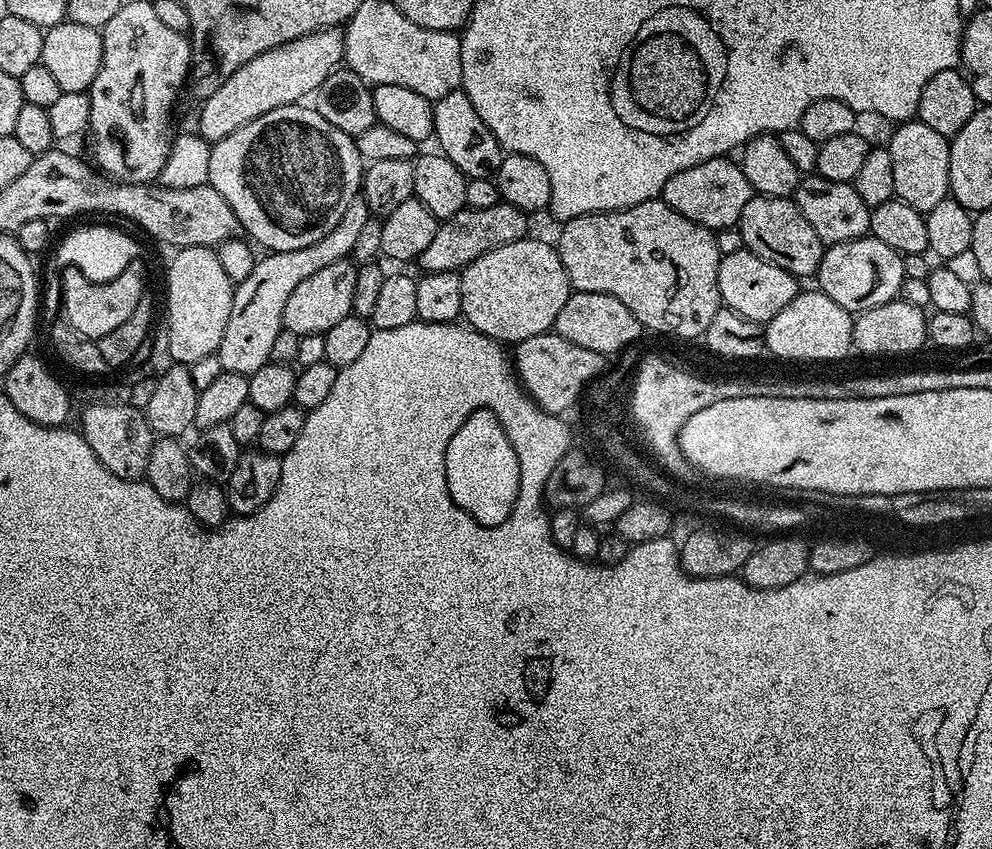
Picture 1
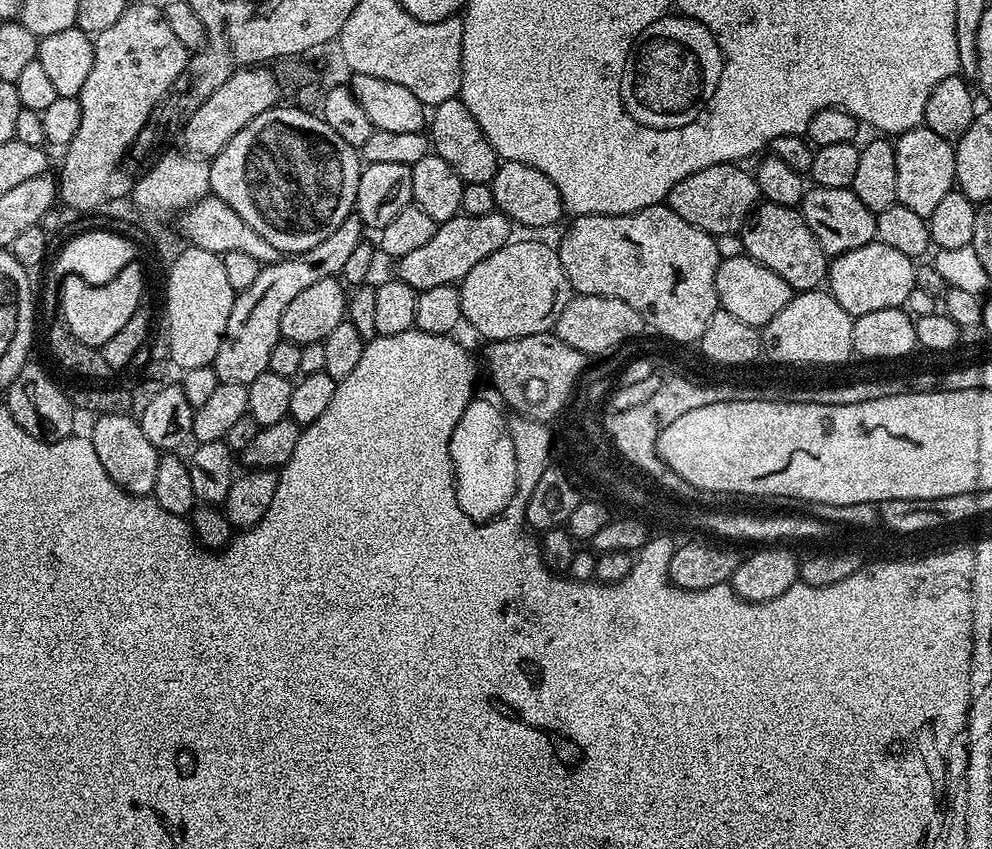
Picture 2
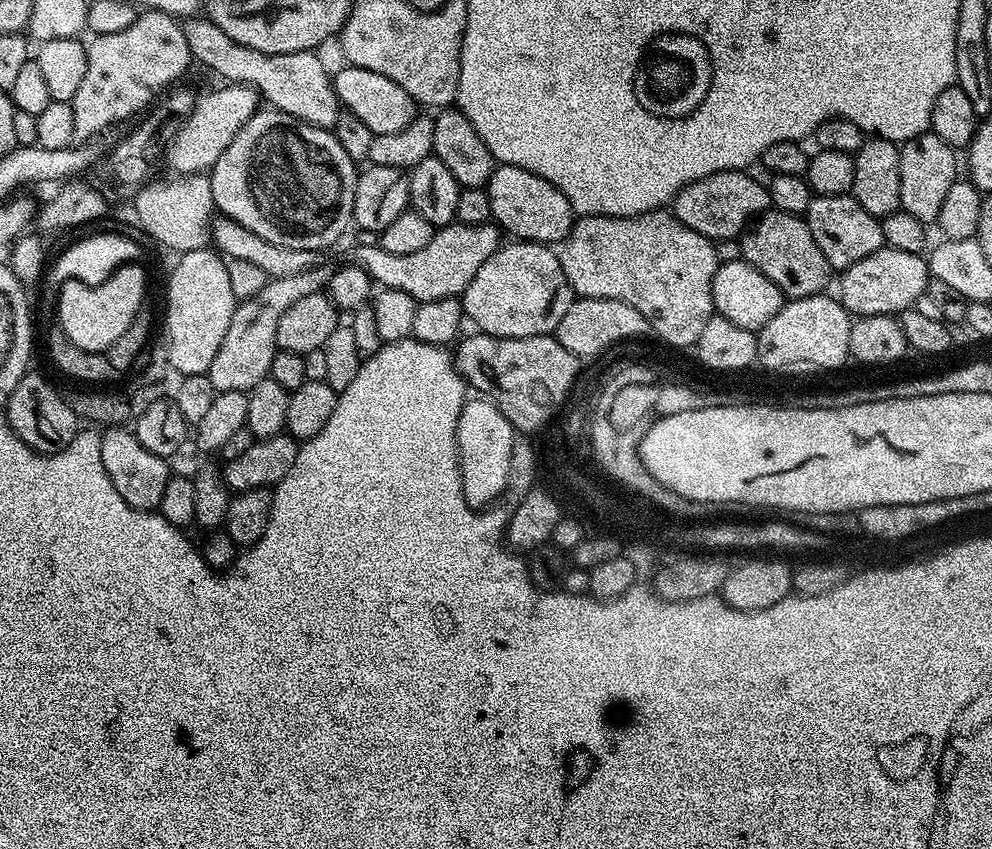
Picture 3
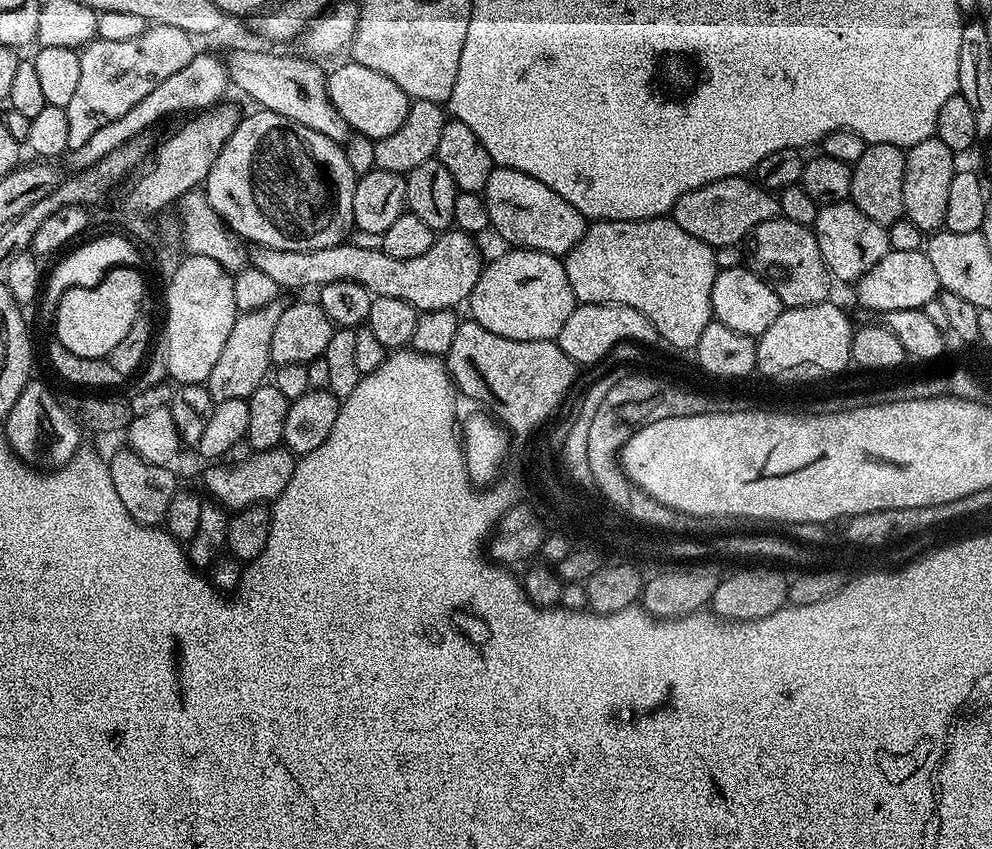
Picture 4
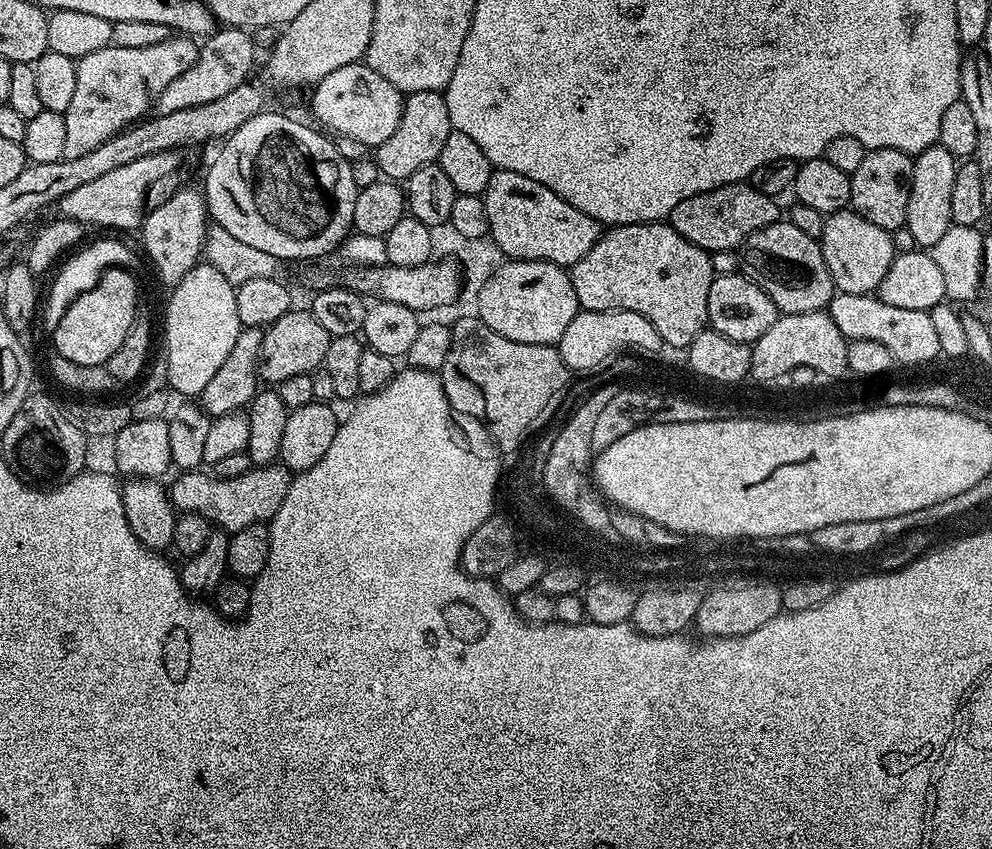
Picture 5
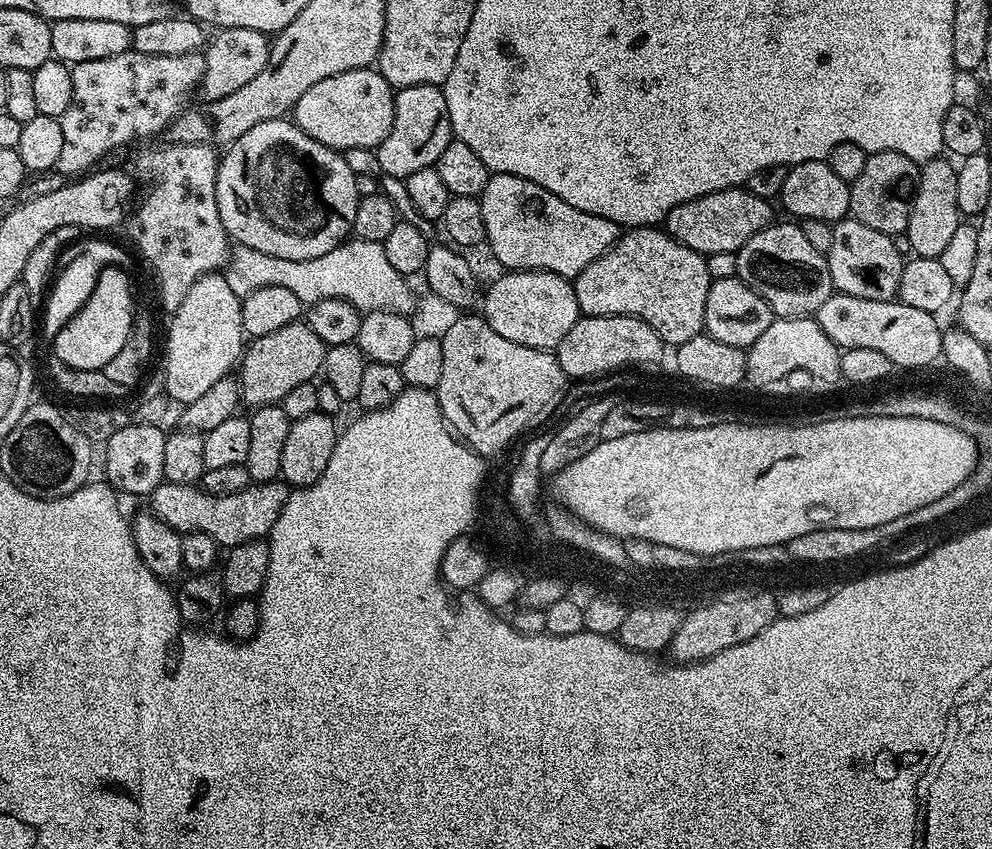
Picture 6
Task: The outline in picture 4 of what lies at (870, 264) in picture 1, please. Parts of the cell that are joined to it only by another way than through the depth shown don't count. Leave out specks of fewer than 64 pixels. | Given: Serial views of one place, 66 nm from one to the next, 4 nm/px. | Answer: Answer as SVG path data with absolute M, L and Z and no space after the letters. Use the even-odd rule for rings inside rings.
M889 250L882 262L870 266L870 270L866 270L866 274L855 281L854 288L857 302L877 314L923 308L931 300L937 299L942 291L937 272L924 250Z

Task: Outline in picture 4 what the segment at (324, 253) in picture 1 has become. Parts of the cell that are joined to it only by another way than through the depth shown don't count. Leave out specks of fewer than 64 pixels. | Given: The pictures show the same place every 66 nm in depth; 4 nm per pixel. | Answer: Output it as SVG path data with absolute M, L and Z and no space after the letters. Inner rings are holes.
M274 303L261 310L237 315L234 328L226 340L225 349L222 350L217 365L210 370L210 377L204 383L205 388L210 390L213 403L230 401L232 398L247 399L249 394L267 379L266 372L272 364L270 341L282 312L283 307L279 303Z

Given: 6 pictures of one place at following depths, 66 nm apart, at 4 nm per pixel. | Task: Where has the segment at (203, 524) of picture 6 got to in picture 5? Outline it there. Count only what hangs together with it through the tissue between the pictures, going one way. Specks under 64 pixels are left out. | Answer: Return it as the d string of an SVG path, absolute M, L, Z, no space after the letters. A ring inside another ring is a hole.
M279 462L253 466L246 470L246 474L238 474L238 478L225 480L220 480L204 470L184 470L179 475L170 484L172 506L177 513L198 514L206 518L209 525L229 534L246 530L255 524L267 525L272 521L282 502L286 502L286 493L290 490L293 478L293 473Z

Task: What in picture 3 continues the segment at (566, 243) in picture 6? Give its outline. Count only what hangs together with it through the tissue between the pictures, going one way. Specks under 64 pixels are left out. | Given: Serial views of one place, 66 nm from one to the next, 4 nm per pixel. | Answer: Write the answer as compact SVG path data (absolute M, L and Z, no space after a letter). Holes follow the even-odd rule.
M500 164L492 172L486 191L490 198L492 220L507 235L508 232L512 235L509 237L520 242L556 246L570 234L574 223L574 213L570 202L566 202L562 190L546 182L546 178L525 168Z

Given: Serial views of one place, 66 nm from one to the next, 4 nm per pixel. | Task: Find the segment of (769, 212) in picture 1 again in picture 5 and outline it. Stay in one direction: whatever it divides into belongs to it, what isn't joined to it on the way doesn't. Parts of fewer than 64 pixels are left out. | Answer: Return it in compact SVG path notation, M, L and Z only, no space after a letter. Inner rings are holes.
M787 218L748 236L742 245L742 272L770 294L770 302L774 302L780 314L819 312L827 309L834 295L830 270L826 258L822 258L817 237L802 234L802 230Z

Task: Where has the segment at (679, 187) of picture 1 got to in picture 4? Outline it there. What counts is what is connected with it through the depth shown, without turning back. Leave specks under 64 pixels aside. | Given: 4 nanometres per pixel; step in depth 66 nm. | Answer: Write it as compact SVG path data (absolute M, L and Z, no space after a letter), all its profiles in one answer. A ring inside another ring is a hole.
M731 176L715 180L706 186L698 186L698 190L682 194L682 198L678 198L670 213L671 220L678 222L678 226L682 226L686 234L694 234L694 238L706 242L714 250L740 244L747 240L754 226L770 222L779 216L779 199L748 176Z

